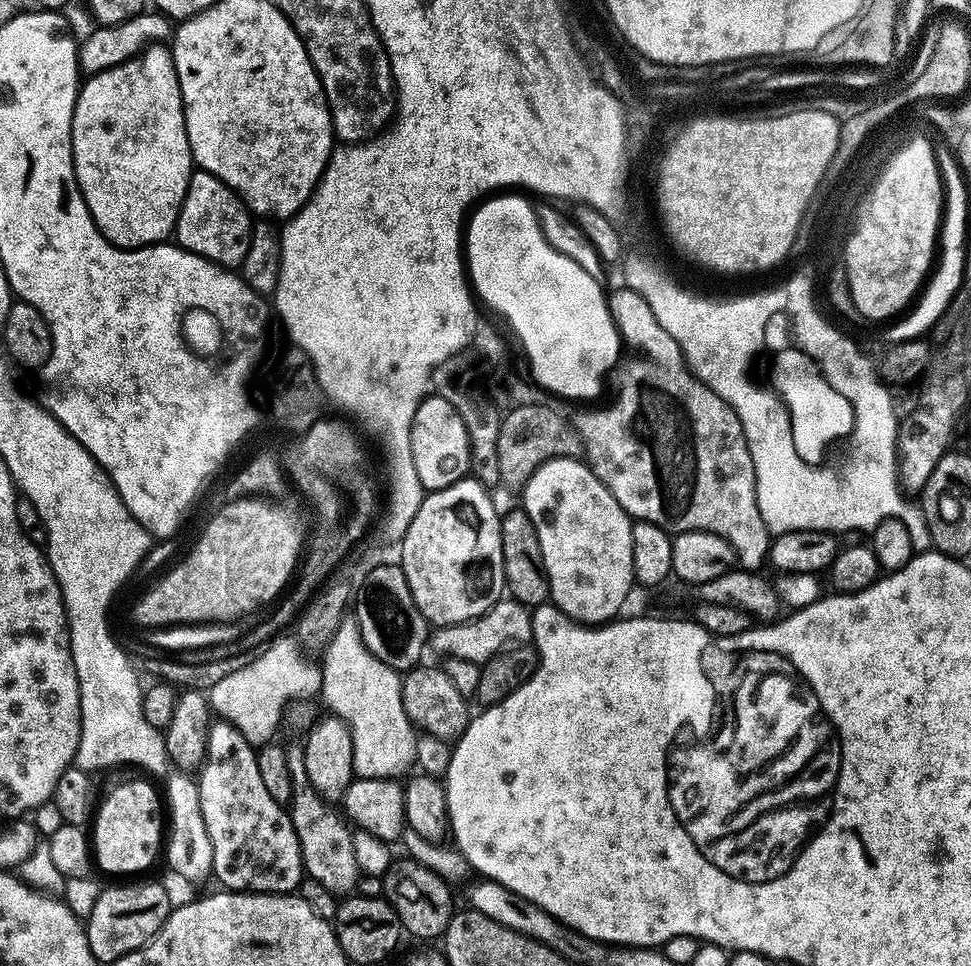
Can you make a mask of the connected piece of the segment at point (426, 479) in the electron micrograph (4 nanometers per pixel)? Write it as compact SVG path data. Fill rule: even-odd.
M430 394L420 403L412 423L412 453L414 454L414 470L418 470L418 478L422 482L425 493L442 490L469 475L470 469L473 467L470 434L457 405L453 404L447 396Z

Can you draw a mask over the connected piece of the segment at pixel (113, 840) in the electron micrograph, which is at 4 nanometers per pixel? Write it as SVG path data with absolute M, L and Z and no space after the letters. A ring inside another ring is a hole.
M143 778L127 782L114 793L99 801L94 816L96 833L90 836L94 845L94 860L104 872L113 872L116 878L128 878L131 872L144 872L162 852L162 796Z

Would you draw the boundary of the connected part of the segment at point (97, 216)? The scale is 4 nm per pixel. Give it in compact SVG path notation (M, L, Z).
M154 44L151 48L145 48L139 56L116 64L113 68L107 68L89 75L81 83L80 92L76 96L74 118L72 119L72 161L74 162L76 181L80 187L82 198L86 202L98 230L111 244L115 244L117 248L147 248L150 244L167 241L175 233L178 214L182 210L182 202L186 198L186 190L190 186L190 178L194 171L194 161L190 150L190 138L186 134L182 90L178 86L178 74L174 66L174 58L164 44Z

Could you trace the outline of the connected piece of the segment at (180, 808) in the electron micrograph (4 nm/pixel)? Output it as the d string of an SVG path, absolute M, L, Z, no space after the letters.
M172 770L167 773L166 779L168 779L168 796L166 792L166 856L168 852L168 864L184 880L208 878L212 873L212 851L210 850L210 834L206 834L206 822L202 822L200 785L197 777L184 770Z

